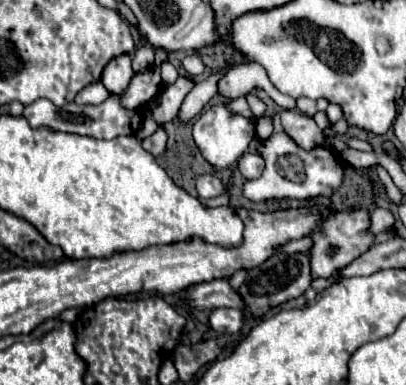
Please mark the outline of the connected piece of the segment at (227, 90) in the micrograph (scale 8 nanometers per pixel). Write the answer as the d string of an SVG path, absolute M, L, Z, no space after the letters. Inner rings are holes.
M247 60L239 66L235 66L233 70L229 70L223 80L219 82L219 92L229 96L229 98L239 98L239 96L245 96L247 92L255 90L255 88L261 88L267 92L267 96L271 96L283 110L297 110L297 102L295 98L287 96L287 94L281 94L267 78L267 72L261 64L253 62L253 60Z

